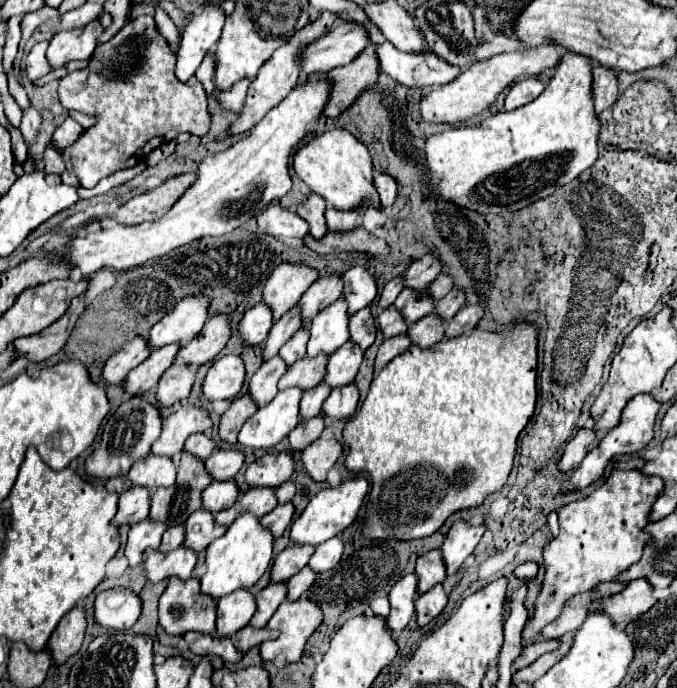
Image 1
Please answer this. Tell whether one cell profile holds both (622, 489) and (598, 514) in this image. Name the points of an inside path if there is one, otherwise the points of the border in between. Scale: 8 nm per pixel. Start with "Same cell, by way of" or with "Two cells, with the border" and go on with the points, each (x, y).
Same cell, by way of (607, 498)

